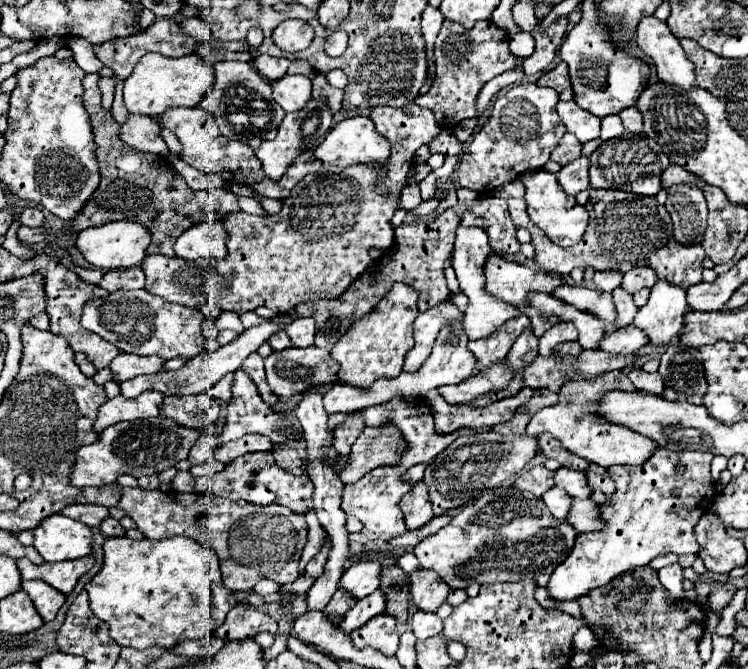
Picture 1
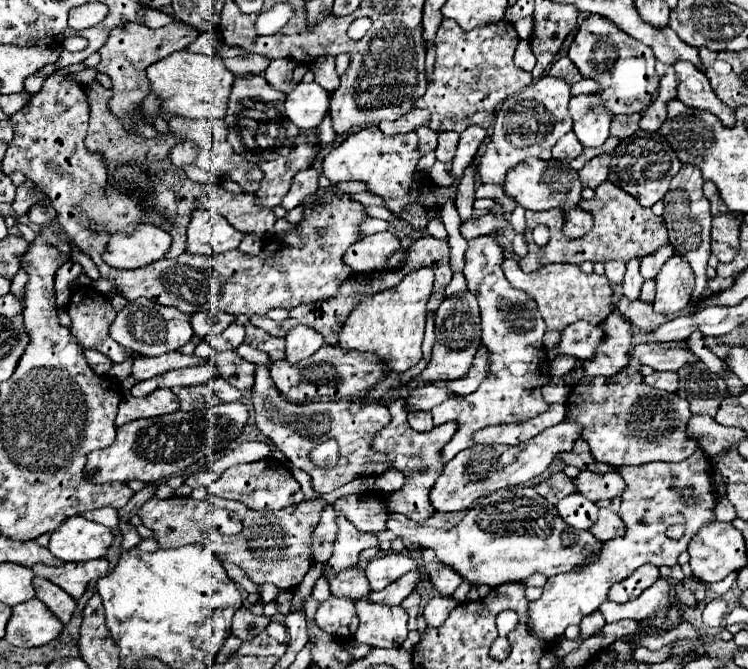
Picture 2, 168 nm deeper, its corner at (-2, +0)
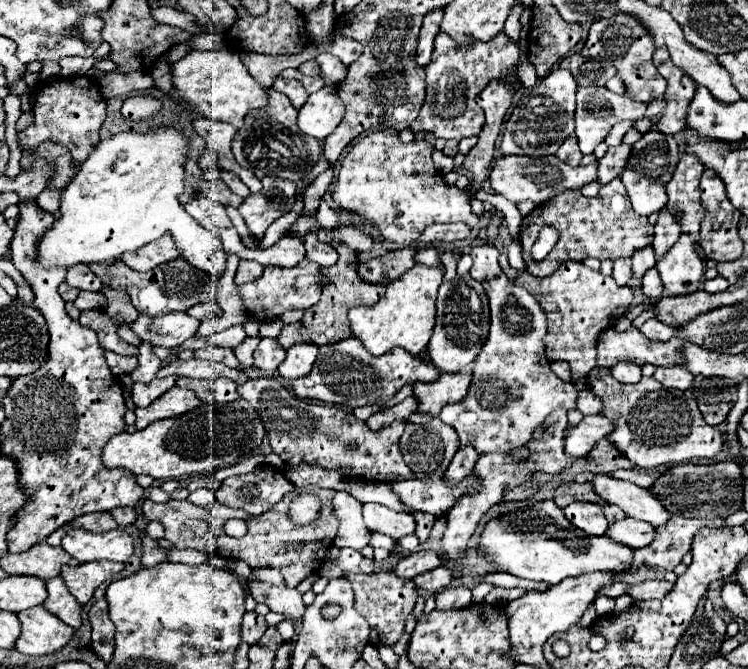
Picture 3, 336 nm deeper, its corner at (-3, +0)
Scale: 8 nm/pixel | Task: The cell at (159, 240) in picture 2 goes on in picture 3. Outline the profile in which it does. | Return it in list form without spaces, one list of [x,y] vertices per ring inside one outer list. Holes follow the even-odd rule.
[[[163,234],[159,240],[151,242],[149,246],[143,246],[141,250],[137,252],[125,252],[121,256],[121,260],[133,268],[133,270],[139,270],[139,272],[147,272],[159,264],[165,264],[165,262],[171,262],[175,258],[179,258],[179,250],[175,248],[175,242],[171,238],[171,234]]]

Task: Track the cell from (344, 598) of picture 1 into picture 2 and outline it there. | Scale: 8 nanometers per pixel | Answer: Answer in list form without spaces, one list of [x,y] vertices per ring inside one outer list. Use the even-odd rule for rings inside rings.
[[[350,568],[340,572],[338,576],[332,576],[330,588],[332,588],[332,594],[340,598],[350,598],[354,602],[356,598],[364,598],[364,594],[370,594],[368,580],[364,576],[364,570],[360,568]]]

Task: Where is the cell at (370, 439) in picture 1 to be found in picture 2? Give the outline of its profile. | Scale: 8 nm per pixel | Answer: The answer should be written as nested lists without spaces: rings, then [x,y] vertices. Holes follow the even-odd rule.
[[[398,398],[398,400],[392,400],[388,404],[388,410],[390,410],[390,424],[384,426],[384,430],[378,430],[374,440],[372,440],[372,448],[380,454],[384,454],[390,462],[390,466],[396,466],[396,470],[400,470],[404,476],[406,476],[406,484],[402,486],[402,490],[398,492],[392,492],[388,496],[388,504],[390,504],[390,510],[394,512],[400,512],[404,516],[408,516],[410,520],[414,522],[424,522],[428,520],[434,510],[432,510],[432,502],[428,498],[430,494],[430,488],[432,484],[436,482],[444,462],[440,460],[440,450],[442,446],[452,438],[452,434],[456,432],[456,426],[452,426],[452,422],[446,422],[446,424],[440,424],[436,428],[432,428],[430,432],[414,432],[410,426],[408,426],[408,420],[406,420],[406,402],[404,398]]]

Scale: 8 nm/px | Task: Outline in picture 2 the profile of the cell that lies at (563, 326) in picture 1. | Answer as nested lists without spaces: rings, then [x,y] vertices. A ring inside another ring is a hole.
[[[574,322],[562,332],[556,348],[546,350],[546,354],[550,360],[556,356],[562,356],[562,354],[572,354],[578,360],[586,360],[586,358],[594,356],[602,336],[604,334],[598,326],[592,326],[588,322]]]

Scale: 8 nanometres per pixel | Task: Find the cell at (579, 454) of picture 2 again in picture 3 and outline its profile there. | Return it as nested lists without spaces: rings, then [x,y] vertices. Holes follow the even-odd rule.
[[[603,438],[593,452],[589,452],[593,458],[587,460],[587,470],[593,474],[611,473],[619,468],[633,468],[633,462],[627,462],[627,458],[623,454],[617,454],[617,448]]]

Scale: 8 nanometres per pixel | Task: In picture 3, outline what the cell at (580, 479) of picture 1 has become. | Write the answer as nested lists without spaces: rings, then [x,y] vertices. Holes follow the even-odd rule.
[[[597,474],[593,480],[593,488],[603,500],[619,506],[627,516],[635,520],[645,520],[653,526],[661,526],[671,518],[671,514],[649,490],[639,488],[631,482],[615,480],[607,474]]]

